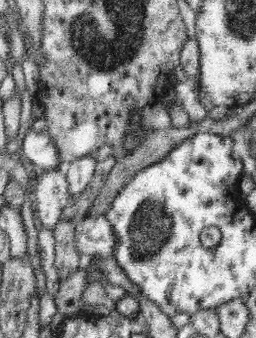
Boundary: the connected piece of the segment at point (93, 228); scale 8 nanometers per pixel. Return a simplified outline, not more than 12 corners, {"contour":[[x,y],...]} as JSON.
{"contour":[[103,214],[76,229],[76,250],[84,259],[108,257],[117,238]]}

